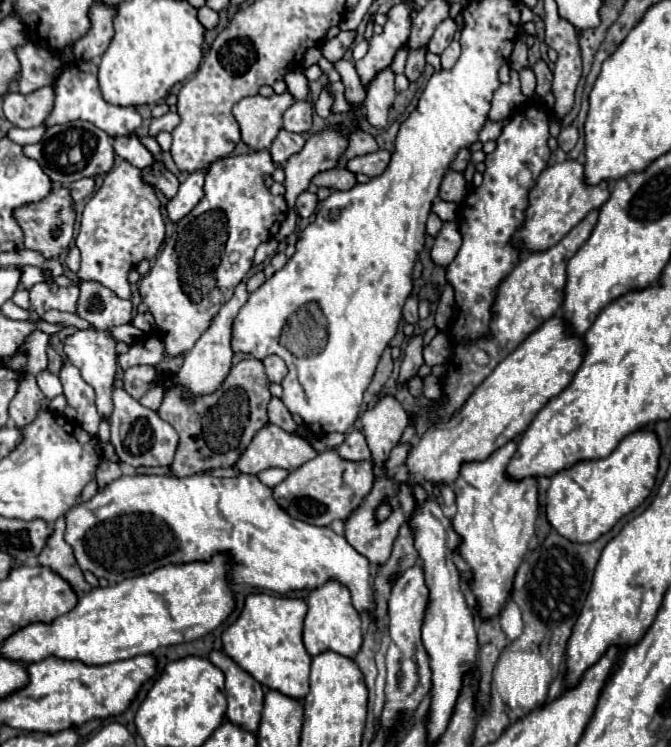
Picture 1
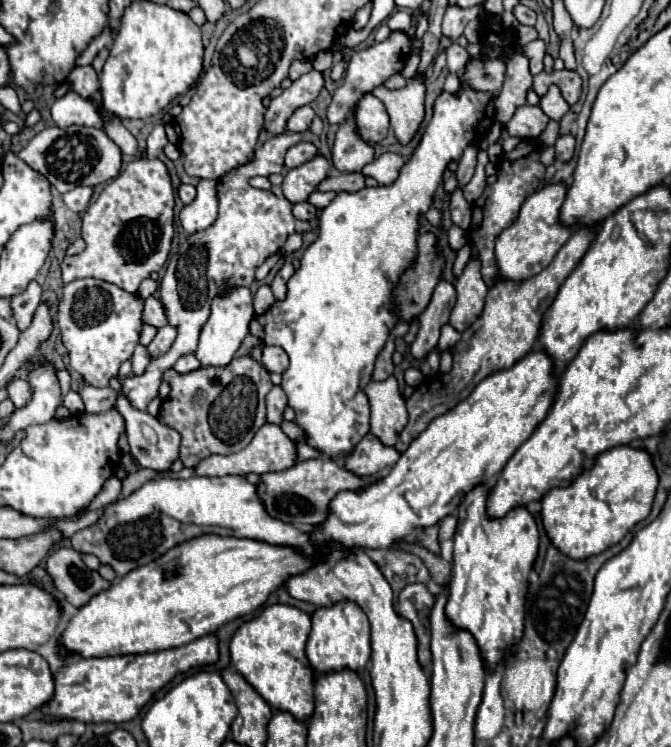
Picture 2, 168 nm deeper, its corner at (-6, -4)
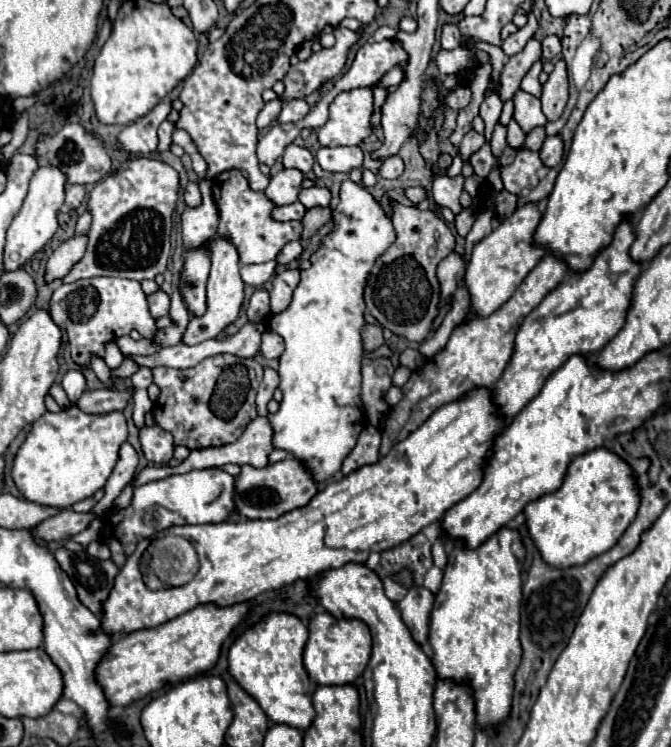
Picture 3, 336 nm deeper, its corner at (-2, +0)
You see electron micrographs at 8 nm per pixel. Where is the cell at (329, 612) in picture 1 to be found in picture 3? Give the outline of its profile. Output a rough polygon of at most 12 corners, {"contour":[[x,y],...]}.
{"contour":[[315,614],[303,662],[319,686],[353,684],[371,656],[359,620]]}

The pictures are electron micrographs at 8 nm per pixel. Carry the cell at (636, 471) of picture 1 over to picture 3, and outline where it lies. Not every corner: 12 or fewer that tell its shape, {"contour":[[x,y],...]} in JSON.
{"contour":[[577,456],[563,486],[529,502],[543,562],[569,568],[611,550],[635,518],[629,464]]}

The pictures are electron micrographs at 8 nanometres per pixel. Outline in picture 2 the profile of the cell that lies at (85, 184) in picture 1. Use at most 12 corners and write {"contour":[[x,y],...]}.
{"contour":[[77,186],[63,194],[69,210],[85,212],[93,188]]}

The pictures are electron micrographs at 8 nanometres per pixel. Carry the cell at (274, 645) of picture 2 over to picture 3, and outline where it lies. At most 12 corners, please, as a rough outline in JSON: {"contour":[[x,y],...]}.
{"contour":[[269,614],[229,650],[229,674],[275,724],[307,730],[307,628]]}

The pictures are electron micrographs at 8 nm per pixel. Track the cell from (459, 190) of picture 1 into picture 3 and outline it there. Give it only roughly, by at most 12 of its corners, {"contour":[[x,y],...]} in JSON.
{"contour":[[467,132],[459,144],[461,158],[469,160],[485,144],[485,136]]}

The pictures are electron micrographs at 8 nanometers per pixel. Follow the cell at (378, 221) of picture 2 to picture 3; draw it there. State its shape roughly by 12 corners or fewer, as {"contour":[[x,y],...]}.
{"contour":[[347,179],[333,232],[271,316],[273,448],[315,482],[365,426],[363,288],[395,240]]}

